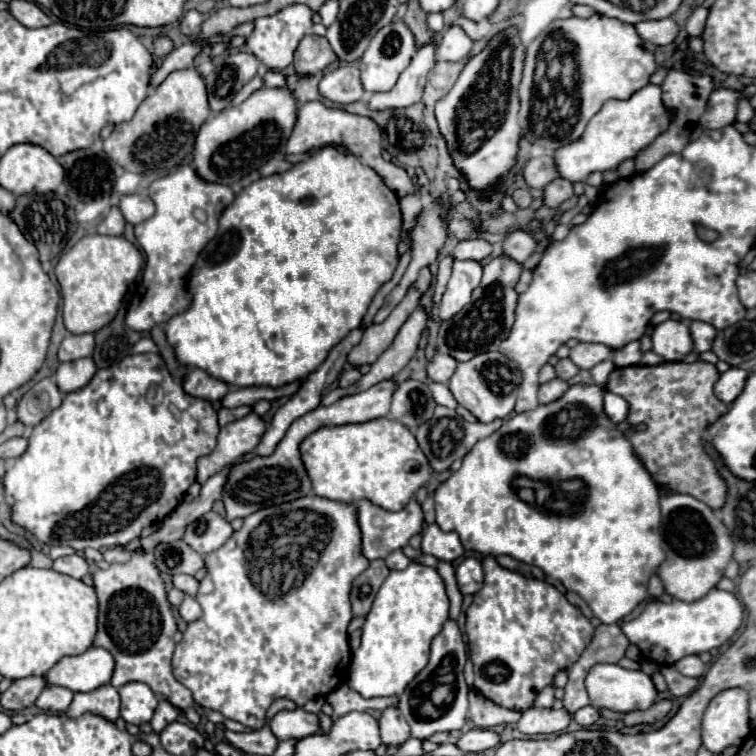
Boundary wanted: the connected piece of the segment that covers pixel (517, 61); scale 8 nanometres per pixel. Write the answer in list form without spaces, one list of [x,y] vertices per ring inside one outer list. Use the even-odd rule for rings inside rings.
[[[515,26],[499,32],[489,40],[489,44],[475,56],[471,56],[461,70],[455,86],[435,104],[435,118],[439,122],[439,132],[447,142],[449,156],[453,158],[455,168],[463,174],[467,186],[479,194],[481,200],[487,200],[493,190],[509,176],[511,168],[517,164],[521,126],[517,120],[519,114],[519,82],[523,74],[525,46],[521,42],[519,30]]]

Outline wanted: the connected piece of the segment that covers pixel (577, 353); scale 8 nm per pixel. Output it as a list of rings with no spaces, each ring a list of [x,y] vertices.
[[[579,342],[575,348],[571,348],[569,358],[583,370],[591,370],[595,364],[609,360],[613,356],[613,350],[605,344],[593,344],[593,342]]]

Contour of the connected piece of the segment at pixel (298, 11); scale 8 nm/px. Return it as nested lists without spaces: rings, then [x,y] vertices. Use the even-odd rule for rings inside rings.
[[[293,4],[281,12],[277,12],[275,16],[267,16],[261,20],[255,20],[255,30],[253,34],[247,38],[247,50],[257,56],[269,70],[285,70],[287,66],[293,64],[293,54],[301,42],[301,38],[305,36],[305,32],[311,30],[313,22],[311,22],[313,12],[309,10],[309,6],[303,4]]]

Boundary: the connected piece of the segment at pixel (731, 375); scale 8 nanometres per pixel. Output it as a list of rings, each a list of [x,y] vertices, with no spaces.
[[[731,368],[725,374],[721,374],[719,382],[715,384],[715,394],[719,400],[723,400],[725,404],[733,404],[735,398],[743,392],[745,382],[749,378],[749,372],[743,368]]]

